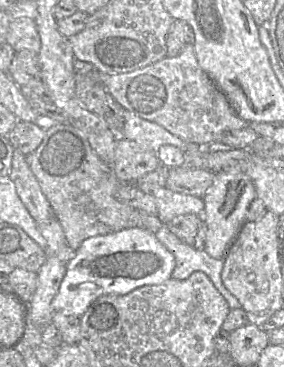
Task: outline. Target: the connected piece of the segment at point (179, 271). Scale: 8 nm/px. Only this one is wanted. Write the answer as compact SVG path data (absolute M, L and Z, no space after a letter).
M165 226L155 233L157 239L174 255L175 268L171 278L187 279L194 272L206 274L222 296L226 299L231 309L240 308L241 305L223 285L221 272L223 259L210 256L205 250L198 250L181 241L174 233Z

